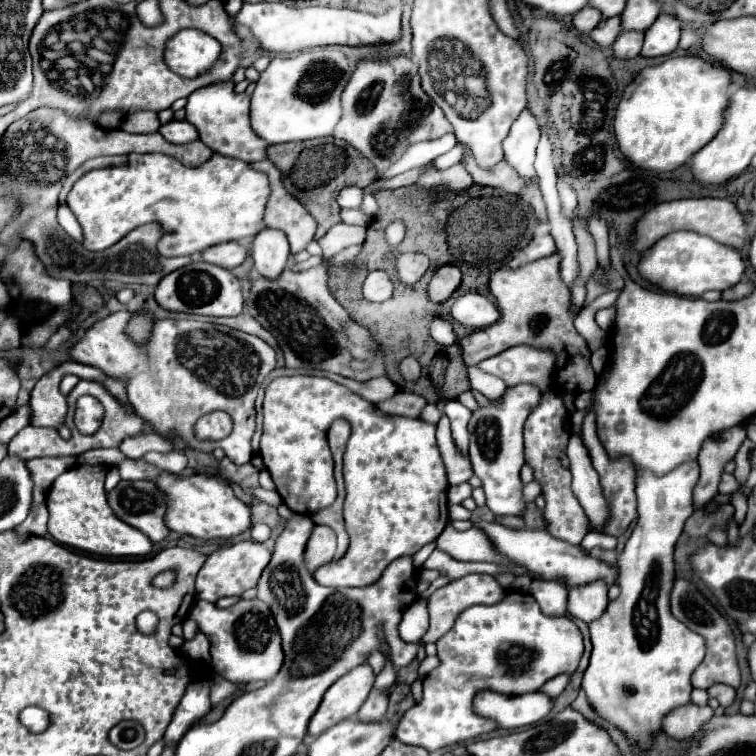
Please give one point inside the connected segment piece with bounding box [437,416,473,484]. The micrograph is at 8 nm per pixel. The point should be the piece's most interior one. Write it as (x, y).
(459, 470)

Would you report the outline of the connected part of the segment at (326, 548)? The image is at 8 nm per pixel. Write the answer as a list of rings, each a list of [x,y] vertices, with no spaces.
[[[315,526],[305,550],[305,564],[309,572],[315,572],[315,568],[329,562],[329,556],[335,556],[335,548],[337,548],[335,532],[329,526]]]

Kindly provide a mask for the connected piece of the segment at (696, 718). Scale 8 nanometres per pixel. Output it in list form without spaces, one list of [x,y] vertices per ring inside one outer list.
[[[687,704],[681,708],[675,708],[671,714],[663,720],[663,732],[673,740],[689,740],[693,738],[713,716],[711,706],[695,706]]]

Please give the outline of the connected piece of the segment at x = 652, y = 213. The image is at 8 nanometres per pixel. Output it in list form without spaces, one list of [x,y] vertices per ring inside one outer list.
[[[689,198],[689,200],[673,200],[673,202],[661,202],[655,208],[647,210],[643,218],[637,222],[635,230],[635,242],[633,248],[639,252],[649,250],[659,238],[667,236],[669,232],[677,230],[691,230],[697,234],[705,234],[709,238],[715,238],[717,242],[733,248],[743,248],[749,244],[751,234],[749,234],[749,224],[745,216],[737,210],[737,206],[731,200],[721,200],[721,198]]]

